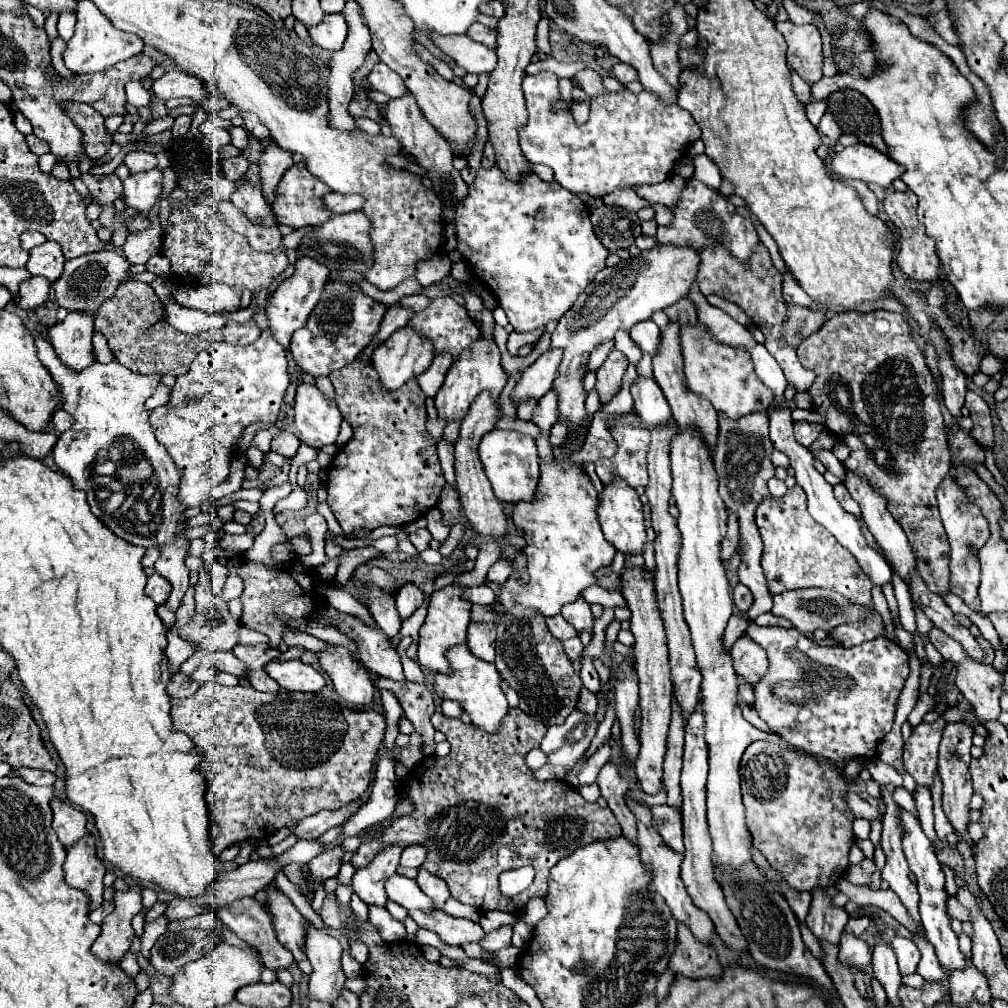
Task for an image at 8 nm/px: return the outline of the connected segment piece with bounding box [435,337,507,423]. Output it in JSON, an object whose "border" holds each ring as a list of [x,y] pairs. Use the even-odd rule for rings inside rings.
{"border":[[[481,337],[475,345],[471,345],[471,349],[467,349],[467,353],[463,353],[463,357],[459,357],[459,361],[455,361],[451,365],[443,387],[435,395],[435,407],[439,411],[439,419],[443,419],[445,423],[461,421],[467,415],[467,409],[471,407],[471,403],[477,399],[477,395],[483,389],[489,391],[493,401],[497,401],[505,383],[507,383],[507,375],[501,367],[501,357],[499,357],[497,345],[487,341],[485,337]]]}

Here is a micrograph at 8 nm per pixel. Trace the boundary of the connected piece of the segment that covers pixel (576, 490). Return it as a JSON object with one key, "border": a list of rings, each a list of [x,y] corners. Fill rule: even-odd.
{"border":[[[563,453],[567,461],[567,471],[561,471],[557,457],[551,465],[541,467],[539,491],[543,493],[537,501],[521,501],[515,507],[513,521],[525,531],[527,547],[523,555],[527,557],[529,583],[519,581],[519,573],[513,573],[505,583],[501,583],[501,603],[507,609],[519,605],[523,609],[539,611],[543,615],[559,615],[565,603],[573,603],[587,585],[593,585],[593,573],[599,567],[611,565],[615,547],[603,537],[597,521],[597,493],[589,477],[573,463],[571,453]]]}

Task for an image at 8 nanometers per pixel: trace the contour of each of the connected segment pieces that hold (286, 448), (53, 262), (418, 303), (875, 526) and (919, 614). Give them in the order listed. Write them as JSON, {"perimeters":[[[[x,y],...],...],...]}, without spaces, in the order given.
{"perimeters":[[[[283,431],[283,433],[279,433],[279,435],[271,441],[271,451],[279,453],[279,455],[283,455],[283,457],[293,457],[293,455],[297,453],[299,445],[301,445],[301,441],[299,441],[295,435]]],[[[45,241],[43,245],[29,251],[29,261],[25,269],[31,275],[43,275],[49,281],[55,281],[63,273],[63,263],[65,257],[61,253],[61,247],[55,241]]],[[[405,295],[401,301],[399,301],[399,305],[401,307],[407,307],[407,309],[413,309],[413,311],[421,311],[421,309],[425,309],[429,303],[427,303],[429,299],[425,297],[425,295]]],[[[847,471],[845,487],[849,489],[851,497],[859,503],[859,507],[861,507],[861,517],[863,517],[867,529],[871,531],[871,535],[875,537],[877,545],[883,549],[883,555],[885,555],[887,563],[891,563],[893,571],[909,585],[913,571],[917,571],[915,553],[913,553],[913,549],[911,549],[911,545],[909,545],[909,541],[907,541],[907,535],[903,533],[903,529],[901,529],[899,523],[893,519],[893,515],[887,511],[887,507],[885,507],[887,501],[885,501],[879,493],[875,493],[867,481],[863,481],[859,475],[855,475],[855,473],[851,473],[851,471]]],[[[913,601],[913,609],[915,609],[915,617],[917,617],[917,631],[919,631],[919,635],[927,635],[929,631],[931,631],[931,621],[927,621],[927,615],[919,609],[919,605],[915,605],[915,601]]]]}

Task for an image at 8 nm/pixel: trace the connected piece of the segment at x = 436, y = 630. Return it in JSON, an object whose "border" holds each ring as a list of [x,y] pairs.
{"border":[[[447,585],[439,591],[433,591],[431,601],[429,601],[429,613],[425,617],[425,623],[419,629],[419,651],[417,651],[417,661],[419,665],[433,669],[437,673],[451,673],[451,663],[447,661],[447,651],[455,645],[465,645],[467,643],[467,627],[469,627],[469,609],[471,603],[461,599],[463,589]]]}

